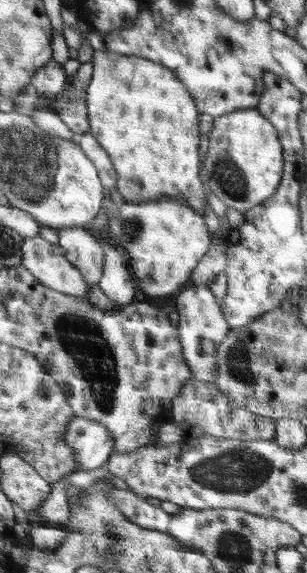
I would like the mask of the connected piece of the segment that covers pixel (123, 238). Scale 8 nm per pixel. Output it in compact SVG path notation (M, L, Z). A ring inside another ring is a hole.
M176 200L149 201L133 204L126 202L122 206L114 207L112 217L106 228L111 243L126 251L132 275L146 296L167 296L173 294L178 288L191 284L194 267L200 261L212 243L204 217L194 211L190 206Z

